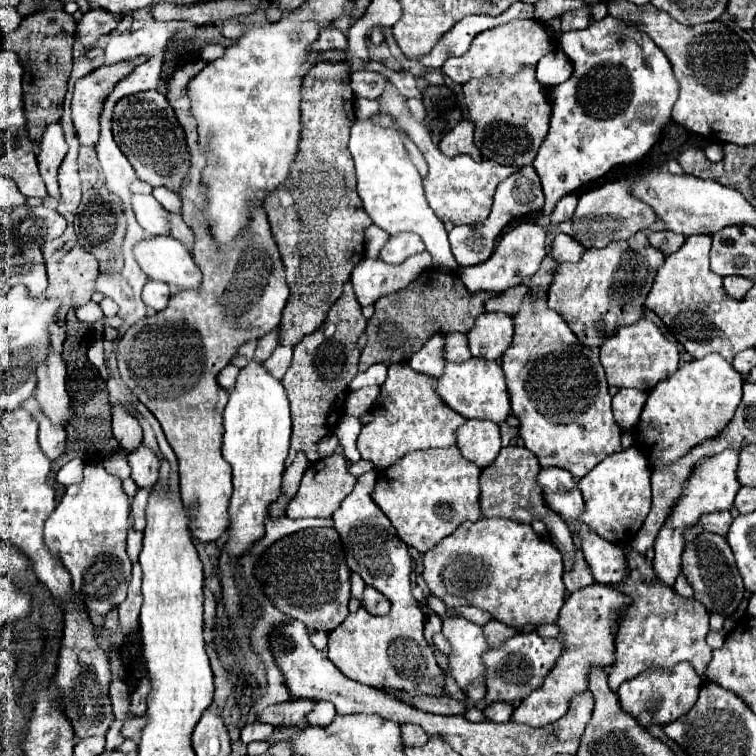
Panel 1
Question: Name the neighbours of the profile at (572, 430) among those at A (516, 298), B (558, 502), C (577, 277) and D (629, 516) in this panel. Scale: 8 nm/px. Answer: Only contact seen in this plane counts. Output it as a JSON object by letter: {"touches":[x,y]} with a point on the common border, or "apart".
{"A":{"touches":[521,305]},"B":{"touches":[562,469]},"C":{"touches":[568,325]},"D":{"touches":[598,463]}}

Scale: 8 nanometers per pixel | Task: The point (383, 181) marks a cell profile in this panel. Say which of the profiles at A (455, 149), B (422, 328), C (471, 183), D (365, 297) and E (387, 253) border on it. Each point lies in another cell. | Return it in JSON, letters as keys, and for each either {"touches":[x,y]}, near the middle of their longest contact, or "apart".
{"A":"apart","B":{"touches":[444,270]},"C":{"touches":[428,202]},"D":{"touches":[431,257]},"E":{"touches":[414,233]}}

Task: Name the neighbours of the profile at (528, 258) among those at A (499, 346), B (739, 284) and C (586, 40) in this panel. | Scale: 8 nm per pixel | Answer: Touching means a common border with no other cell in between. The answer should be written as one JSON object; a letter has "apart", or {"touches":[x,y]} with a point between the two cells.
{"A":"apart","B":"apart","C":{"touches":[543,230]}}

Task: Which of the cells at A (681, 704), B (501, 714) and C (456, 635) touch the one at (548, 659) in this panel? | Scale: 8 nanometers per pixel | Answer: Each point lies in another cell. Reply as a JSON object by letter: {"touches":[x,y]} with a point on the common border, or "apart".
{"A":"apart","B":{"touches":[495,701]},"C":{"touches":[483,664]}}

